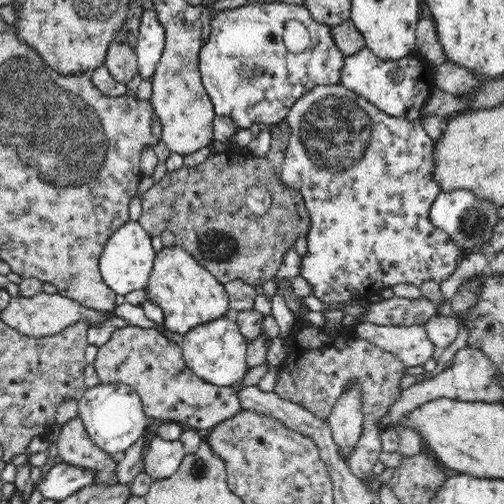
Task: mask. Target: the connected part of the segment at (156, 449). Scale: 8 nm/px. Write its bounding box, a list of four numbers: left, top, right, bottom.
[143,435,186,481]

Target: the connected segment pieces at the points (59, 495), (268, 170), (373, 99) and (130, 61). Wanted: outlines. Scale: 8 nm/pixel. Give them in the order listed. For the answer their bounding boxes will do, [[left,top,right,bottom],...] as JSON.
[[33,463,93,501],[138,122,310,286],[340,47,435,123],[104,41,137,85]]

